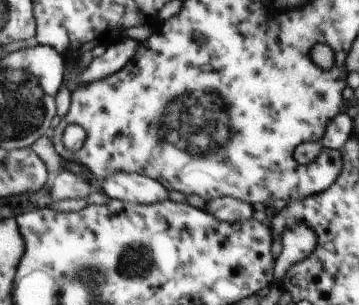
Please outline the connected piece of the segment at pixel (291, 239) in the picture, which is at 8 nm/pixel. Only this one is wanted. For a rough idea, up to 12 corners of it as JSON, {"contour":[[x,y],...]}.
{"contour":[[304,222],[282,232],[283,248],[274,267],[280,284],[290,267],[318,244]]}

